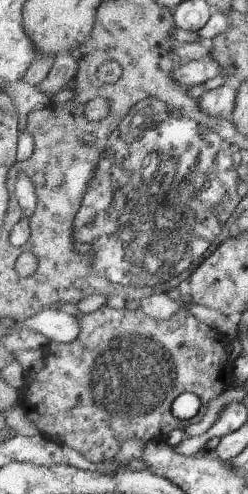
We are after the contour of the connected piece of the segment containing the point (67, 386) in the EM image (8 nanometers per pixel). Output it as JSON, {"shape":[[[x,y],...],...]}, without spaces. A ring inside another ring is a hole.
{"shape":[[[111,293],[105,309],[79,318],[81,335],[73,343],[52,342],[42,365],[25,372],[16,405],[25,409],[44,435],[73,447],[89,461],[100,464],[115,459],[129,435],[135,435],[133,419],[137,415],[145,417],[137,437],[149,439],[155,433],[157,441],[165,442],[173,429],[199,423],[209,401],[225,391],[225,375],[231,371],[225,341],[217,330],[193,317],[185,305],[169,319],[157,319],[142,307],[115,307]],[[99,343],[107,343],[106,352],[97,351]],[[185,392],[198,395],[203,405],[191,422],[179,421],[171,413],[173,401]]]}

